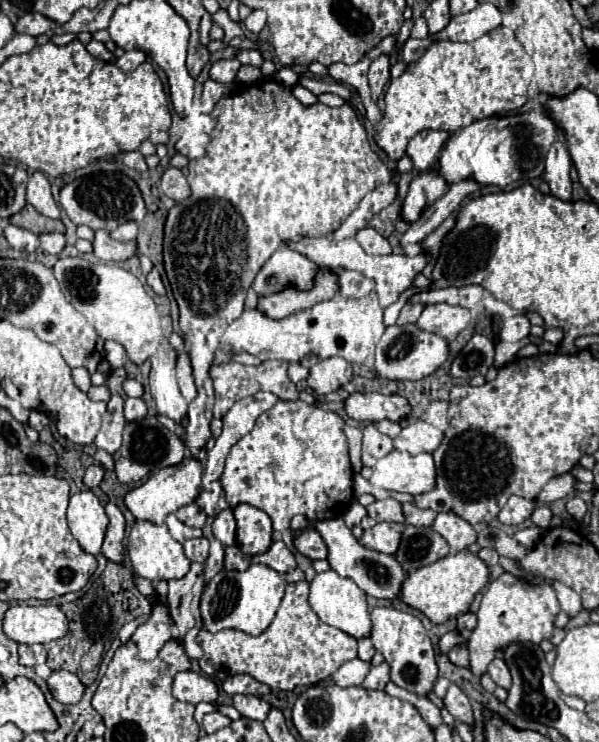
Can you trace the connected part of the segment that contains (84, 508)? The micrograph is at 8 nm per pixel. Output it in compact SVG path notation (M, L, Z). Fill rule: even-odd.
M92 490L76 492L70 498L68 526L86 552L94 556L100 554L102 540L108 528L108 516L104 512L102 502L94 496Z

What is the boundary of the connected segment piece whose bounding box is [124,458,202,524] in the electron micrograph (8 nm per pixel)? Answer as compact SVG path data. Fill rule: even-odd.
M194 458L184 460L178 466L162 468L158 472L154 472L142 486L130 490L124 498L124 504L134 514L136 520L148 520L152 524L162 524L168 514L172 514L178 508L196 500L198 486L200 486L200 476L202 476L202 466Z

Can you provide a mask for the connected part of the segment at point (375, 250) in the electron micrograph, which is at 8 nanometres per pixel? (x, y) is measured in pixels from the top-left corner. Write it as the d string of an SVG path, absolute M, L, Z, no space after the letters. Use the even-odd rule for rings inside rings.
M362 228L356 234L356 240L364 248L366 254L390 254L392 252L390 242L374 228Z

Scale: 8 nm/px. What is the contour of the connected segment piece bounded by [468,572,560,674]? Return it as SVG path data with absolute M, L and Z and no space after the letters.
M502 574L490 582L490 588L484 592L480 610L478 610L478 626L472 630L468 640L470 652L470 672L484 674L488 664L500 654L504 644L518 642L534 642L540 644L544 638L551 638L554 631L554 618L560 612L560 604L556 602L556 594L548 584L526 584L512 574Z

